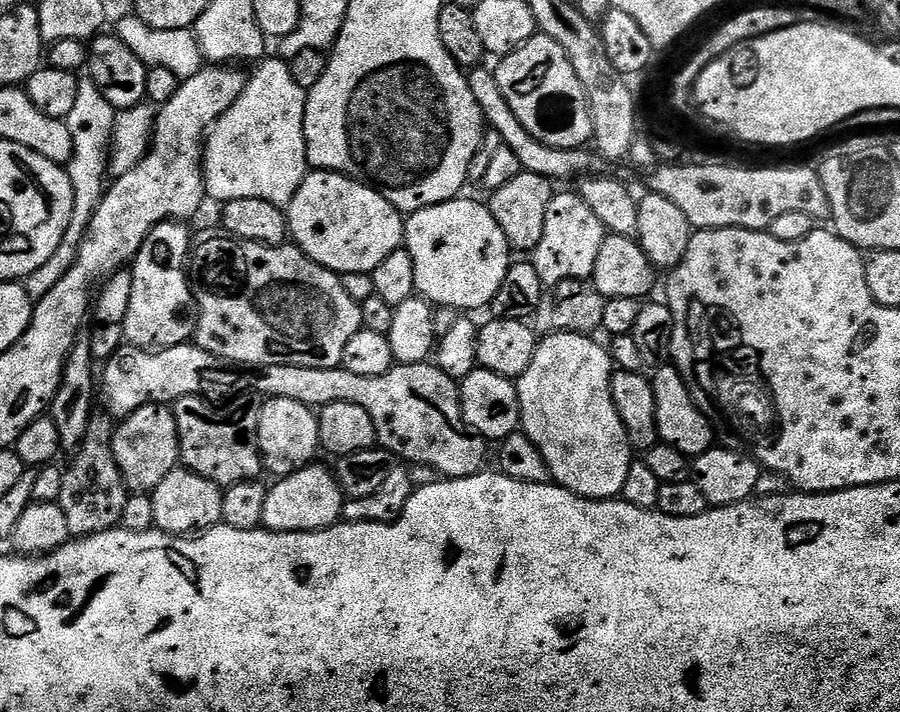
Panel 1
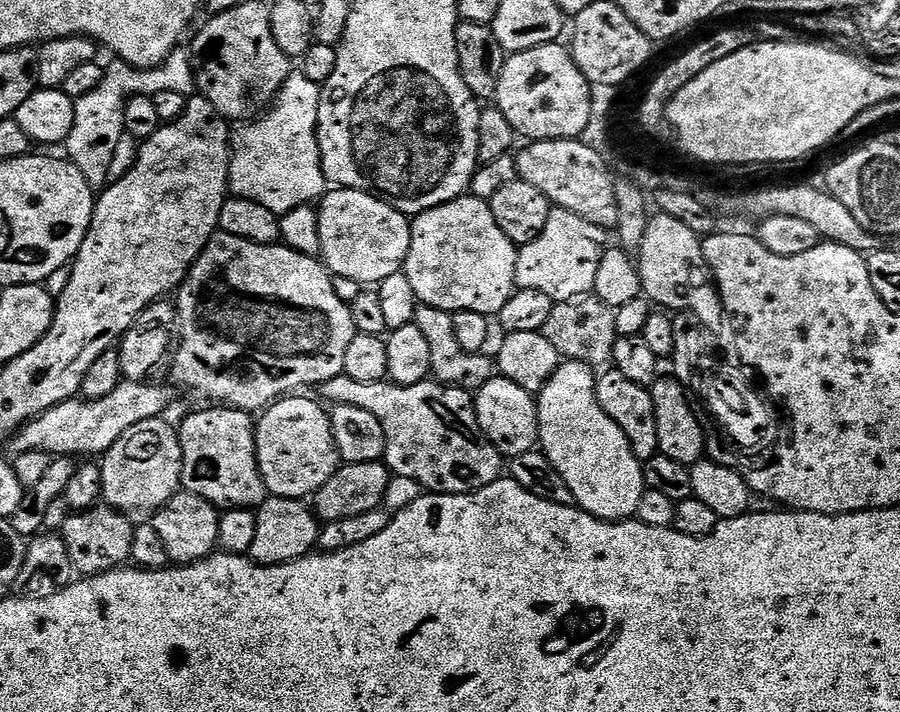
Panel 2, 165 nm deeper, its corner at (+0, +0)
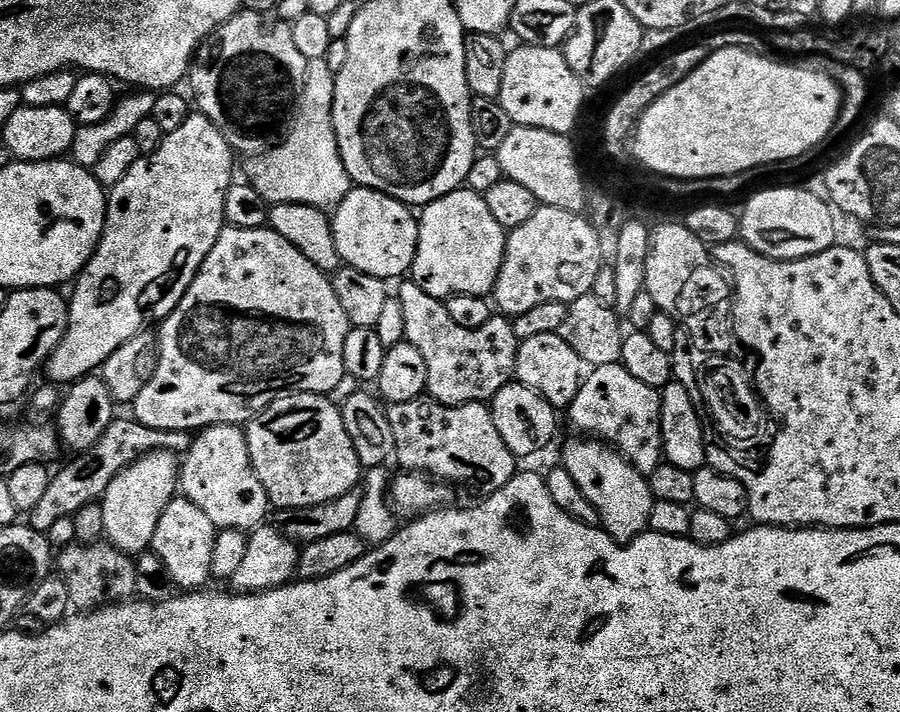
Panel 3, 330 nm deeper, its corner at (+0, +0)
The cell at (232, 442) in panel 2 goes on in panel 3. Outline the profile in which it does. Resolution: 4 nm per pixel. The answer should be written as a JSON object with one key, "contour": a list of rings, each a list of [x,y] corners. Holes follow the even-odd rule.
{"contour":[[[219,424],[195,433],[192,445],[183,453],[182,463],[178,468],[178,488],[183,499],[194,502],[194,506],[198,506],[198,510],[202,510],[202,514],[206,514],[210,522],[214,522],[217,530],[255,530],[267,521],[264,519],[268,512],[270,516],[268,495],[252,465],[245,429],[235,424]]]}

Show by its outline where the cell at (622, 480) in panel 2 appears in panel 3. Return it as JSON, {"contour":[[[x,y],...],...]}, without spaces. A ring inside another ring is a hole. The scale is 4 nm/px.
{"contour":[[[576,438],[564,448],[562,466],[578,482],[590,506],[598,510],[600,524],[617,542],[631,542],[649,531],[650,510],[654,503],[648,477],[629,464],[615,448],[595,438]]]}

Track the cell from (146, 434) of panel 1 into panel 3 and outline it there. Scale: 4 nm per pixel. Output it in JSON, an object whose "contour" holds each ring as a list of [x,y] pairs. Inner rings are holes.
{"contour":[[[149,452],[141,460],[136,460],[131,467],[118,474],[114,482],[110,482],[100,504],[107,543],[133,558],[149,551],[154,530],[158,530],[158,518],[162,518],[162,510],[166,510],[166,506],[170,506],[177,496],[178,460],[175,455]]]}

